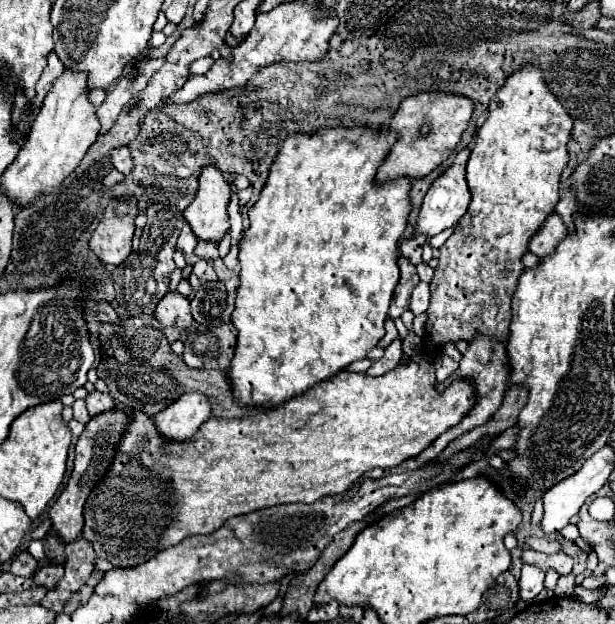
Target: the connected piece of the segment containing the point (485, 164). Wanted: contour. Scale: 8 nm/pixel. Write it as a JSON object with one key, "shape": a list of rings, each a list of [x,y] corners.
{"shape":[[[528,64],[526,70],[514,72],[514,76],[506,80],[504,88],[494,94],[488,118],[476,134],[476,142],[466,166],[466,182],[472,194],[468,212],[462,216],[462,220],[458,220],[452,236],[440,248],[440,264],[430,282],[432,298],[424,346],[430,346],[432,352],[438,352],[448,342],[472,342],[478,334],[486,334],[496,342],[508,340],[508,324],[512,318],[510,300],[518,278],[524,272],[522,256],[528,252],[528,242],[532,236],[536,236],[546,218],[556,212],[556,204],[560,200],[560,174],[568,164],[566,144],[570,140],[570,132],[572,120],[562,104],[550,96],[538,68]]]}

